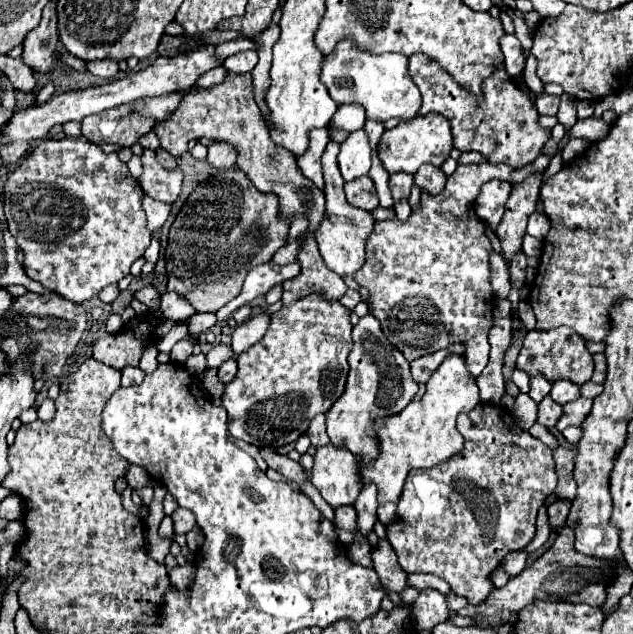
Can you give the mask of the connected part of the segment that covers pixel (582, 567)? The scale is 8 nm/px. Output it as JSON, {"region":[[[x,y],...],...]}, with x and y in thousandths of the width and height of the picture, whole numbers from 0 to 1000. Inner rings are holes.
{"region":[[[889,833],[883,845],[877,849],[874,861],[842,886],[842,893],[833,893],[820,909],[807,912],[795,927],[779,927],[769,946],[757,956],[735,956],[725,962],[728,972],[779,972],[785,965],[820,965],[829,956],[836,956],[845,946],[867,946],[867,950],[921,950],[930,956],[946,959],[956,950],[956,927],[965,915],[965,890],[915,874],[905,864],[905,836]]]}

